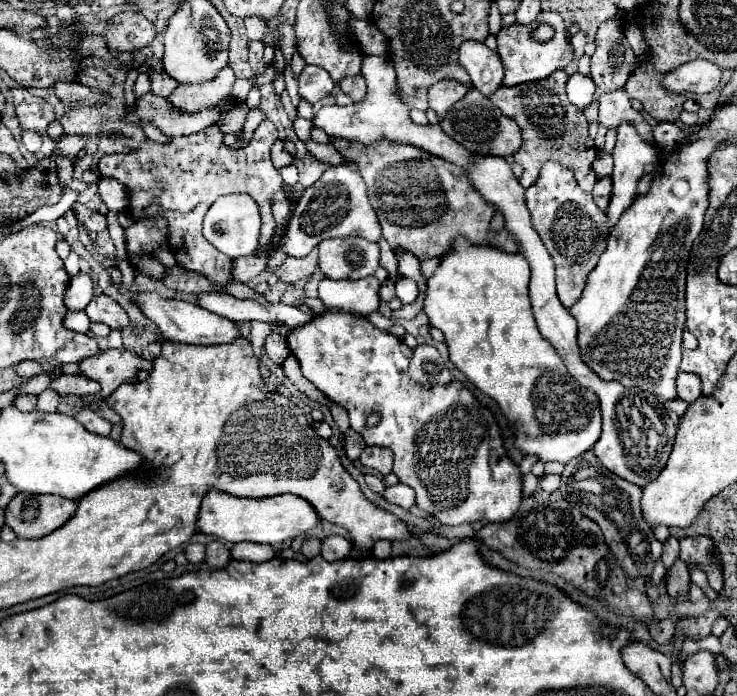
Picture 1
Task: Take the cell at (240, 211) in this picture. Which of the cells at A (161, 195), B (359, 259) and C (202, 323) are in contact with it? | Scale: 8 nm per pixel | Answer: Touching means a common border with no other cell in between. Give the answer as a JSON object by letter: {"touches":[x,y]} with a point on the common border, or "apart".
{"A":{"touches":[211,205]},"B":"apart","C":"apart"}

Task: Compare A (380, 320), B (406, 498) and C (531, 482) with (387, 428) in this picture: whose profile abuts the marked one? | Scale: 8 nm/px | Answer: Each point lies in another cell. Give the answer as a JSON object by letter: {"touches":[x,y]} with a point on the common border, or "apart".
{"A":{"touches":[376,326]},"B":{"touches":[411,488]},"C":{"touches":[521,488]}}

